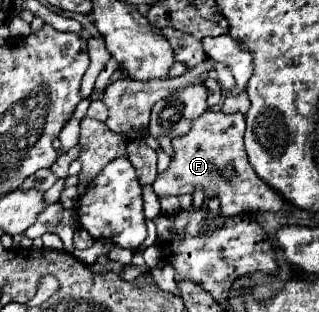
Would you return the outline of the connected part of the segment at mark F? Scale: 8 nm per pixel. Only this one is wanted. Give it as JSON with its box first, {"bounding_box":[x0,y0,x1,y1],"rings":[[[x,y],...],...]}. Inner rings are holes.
{"bounding_box":[152,112,290,216],"rings":[[[204,112],[204,116],[196,118],[196,124],[192,124],[188,136],[172,140],[174,158],[170,162],[170,168],[164,174],[160,174],[152,186],[156,196],[164,198],[202,190],[210,198],[216,198],[220,202],[220,210],[224,216],[240,216],[244,212],[280,212],[290,208],[284,196],[270,188],[262,178],[258,178],[252,164],[248,162],[244,150],[244,130],[246,122],[242,112]],[[220,166],[232,166],[234,172],[226,176],[220,172]]]}

